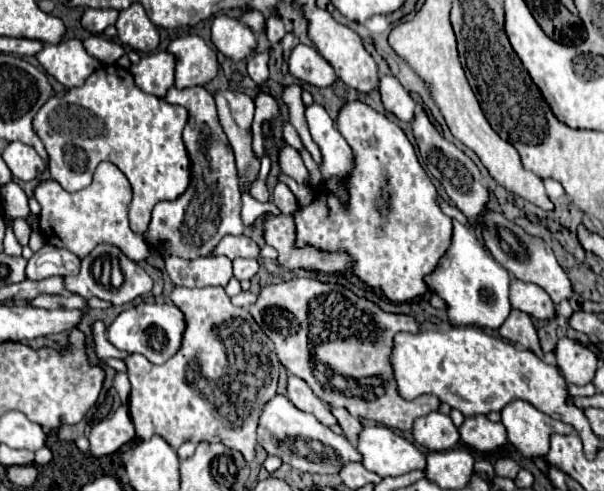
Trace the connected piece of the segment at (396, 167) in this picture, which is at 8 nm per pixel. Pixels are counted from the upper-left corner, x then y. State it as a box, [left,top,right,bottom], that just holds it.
[295,101,451,303]

